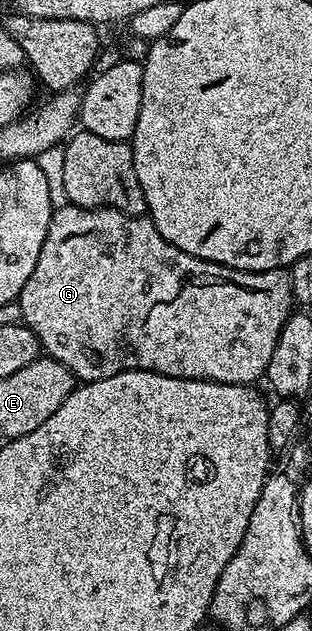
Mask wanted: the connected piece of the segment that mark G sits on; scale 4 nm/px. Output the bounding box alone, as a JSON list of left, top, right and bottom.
[20,204,293,384]

